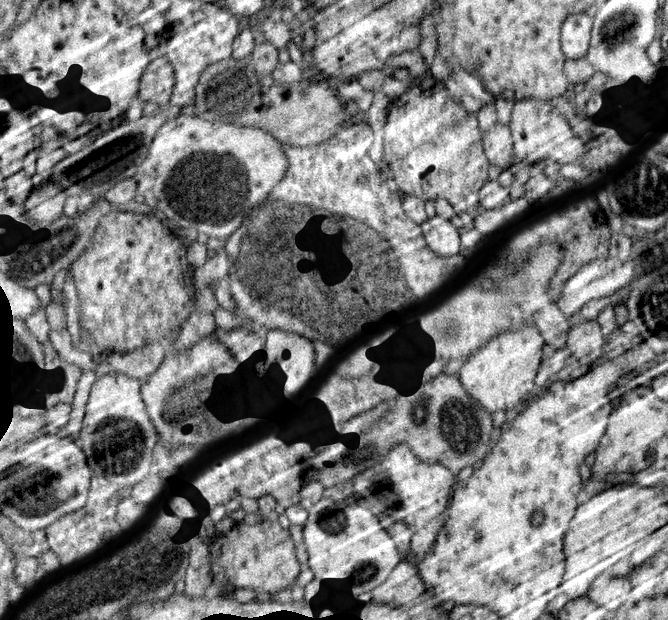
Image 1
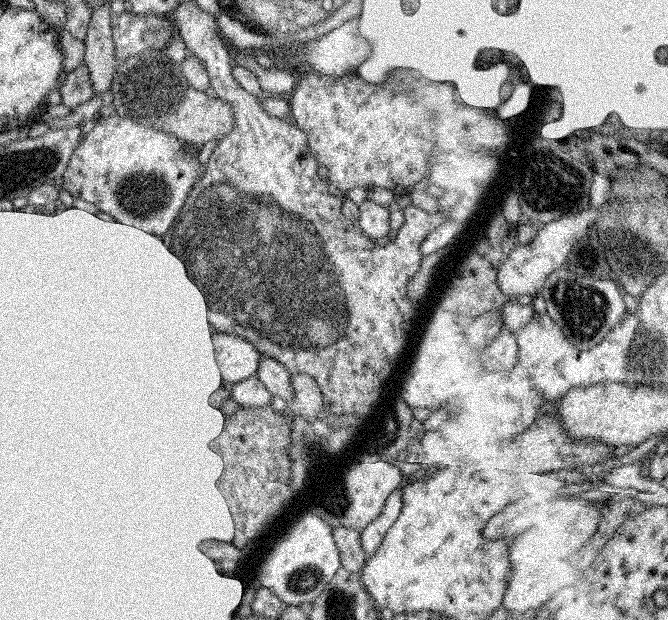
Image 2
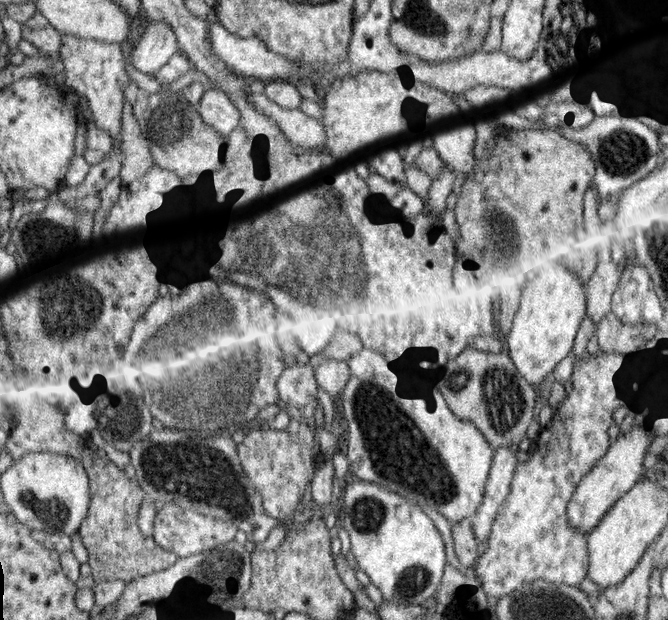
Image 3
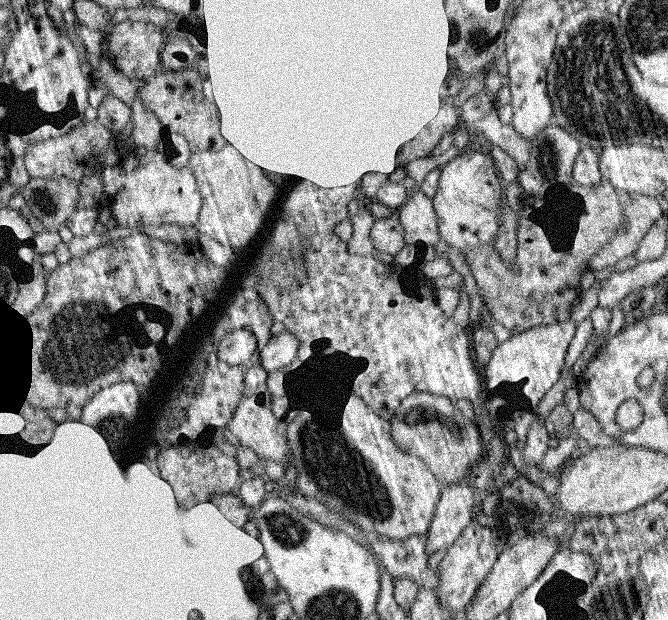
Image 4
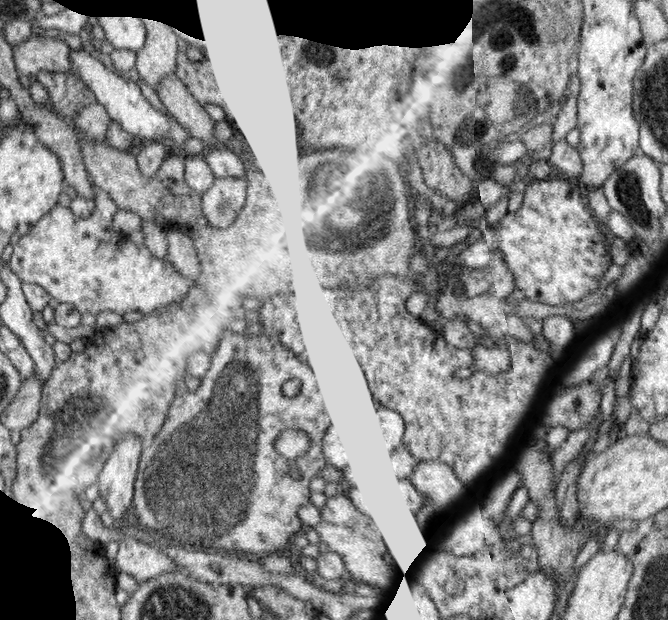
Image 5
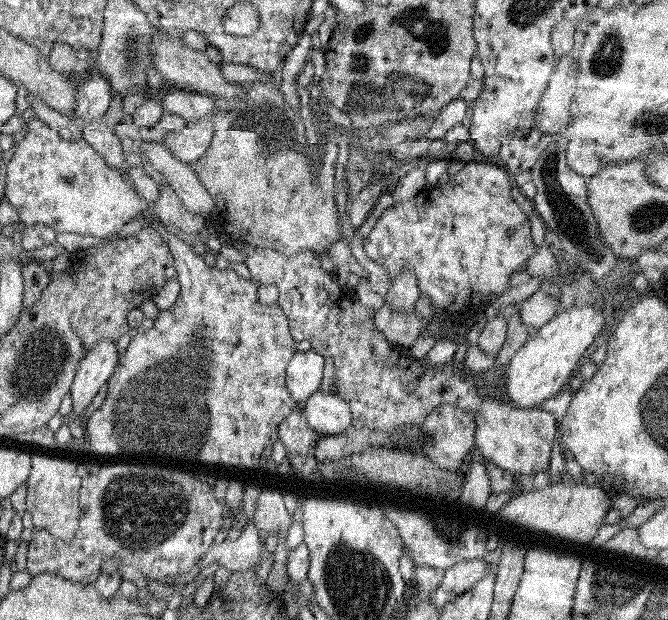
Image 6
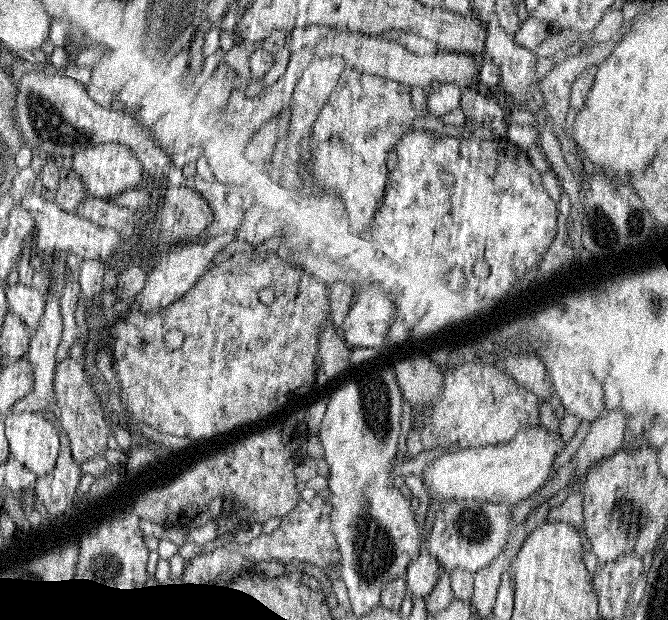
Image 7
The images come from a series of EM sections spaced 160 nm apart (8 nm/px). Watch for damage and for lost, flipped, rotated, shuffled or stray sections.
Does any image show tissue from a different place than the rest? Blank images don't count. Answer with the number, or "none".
none

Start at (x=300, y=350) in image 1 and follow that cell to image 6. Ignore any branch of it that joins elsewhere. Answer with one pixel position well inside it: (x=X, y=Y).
(x=304, y=375)

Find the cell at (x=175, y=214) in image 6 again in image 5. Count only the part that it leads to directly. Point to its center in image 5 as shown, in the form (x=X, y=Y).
(x=183, y=255)

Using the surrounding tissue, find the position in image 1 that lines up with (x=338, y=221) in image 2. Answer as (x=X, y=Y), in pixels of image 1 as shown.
(x=411, y=228)

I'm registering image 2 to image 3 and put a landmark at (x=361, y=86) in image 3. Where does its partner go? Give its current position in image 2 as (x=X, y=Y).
(x=345, y=74)

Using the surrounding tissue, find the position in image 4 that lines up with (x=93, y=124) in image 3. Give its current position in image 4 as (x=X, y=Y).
(x=115, y=94)

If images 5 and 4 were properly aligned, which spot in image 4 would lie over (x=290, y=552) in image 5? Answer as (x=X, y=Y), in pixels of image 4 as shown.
(x=225, y=458)

